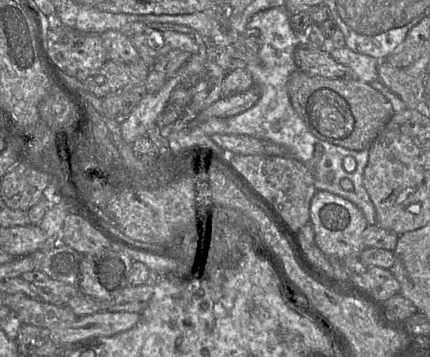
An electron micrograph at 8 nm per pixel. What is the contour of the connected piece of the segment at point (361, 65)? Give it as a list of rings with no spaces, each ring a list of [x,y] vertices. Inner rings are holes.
[[[347,47],[331,48],[331,56],[339,63],[349,67],[355,79],[370,84],[379,91],[392,105],[394,113],[405,110],[406,104],[379,80],[379,60],[374,57],[355,52]]]

